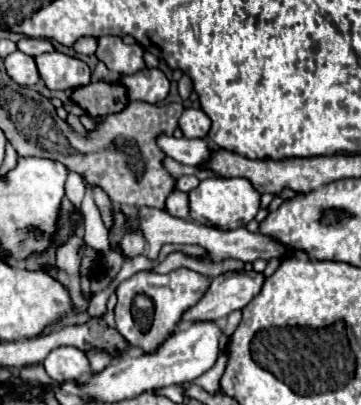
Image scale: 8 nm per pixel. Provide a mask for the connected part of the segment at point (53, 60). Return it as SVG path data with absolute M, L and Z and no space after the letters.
M50 52L34 56L40 78L50 90L72 90L90 82L90 68L86 62L66 56L62 52Z

